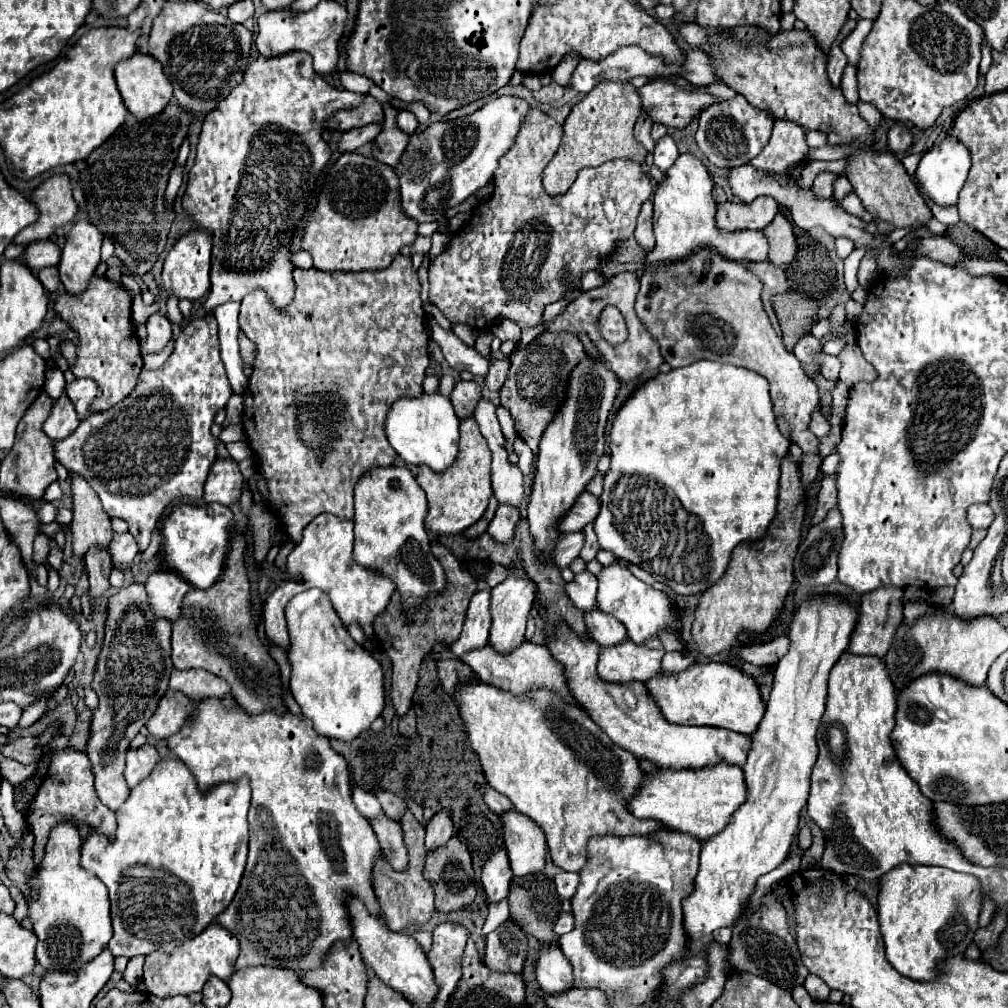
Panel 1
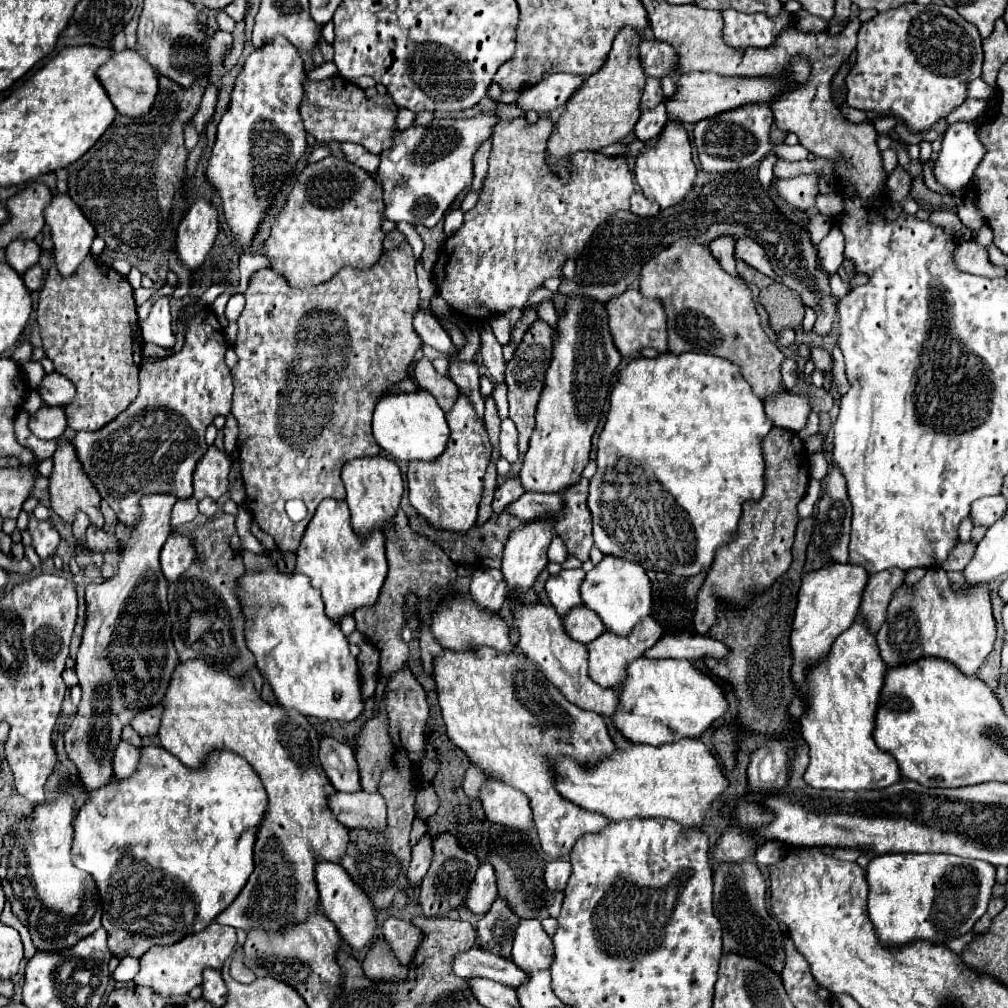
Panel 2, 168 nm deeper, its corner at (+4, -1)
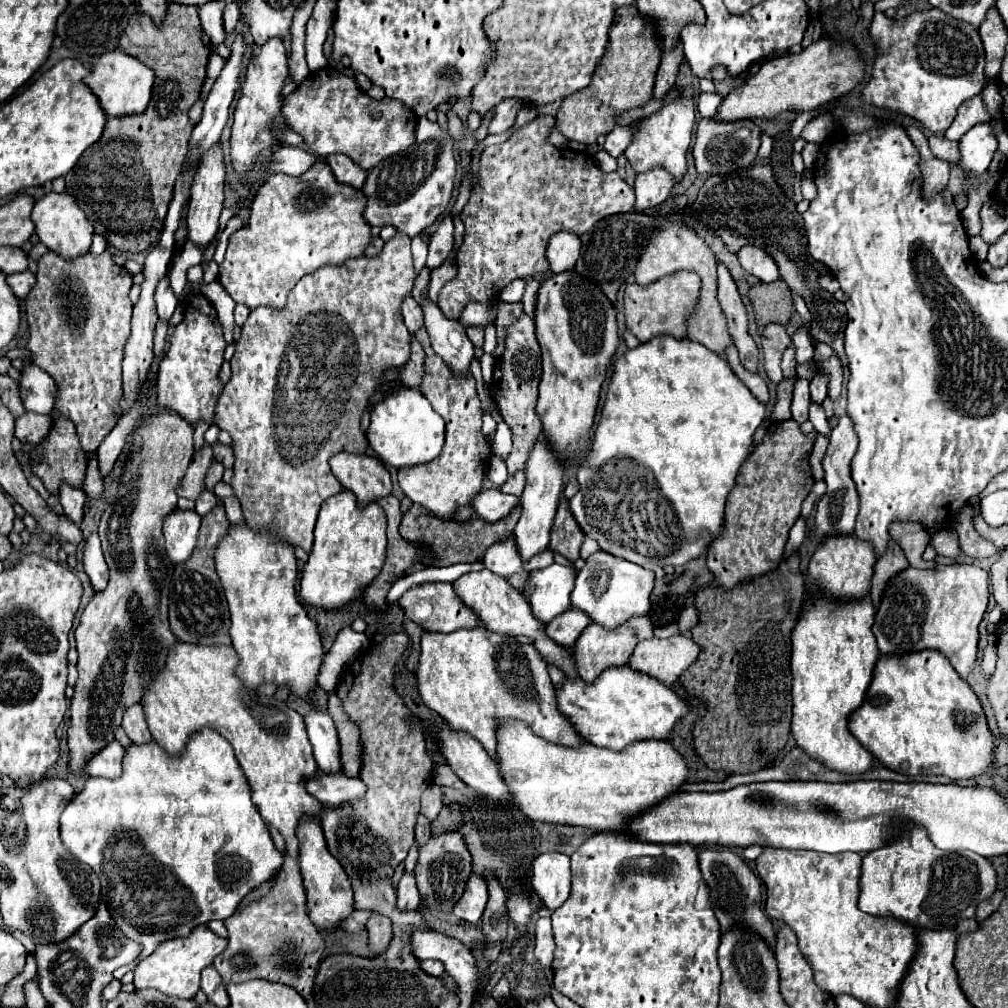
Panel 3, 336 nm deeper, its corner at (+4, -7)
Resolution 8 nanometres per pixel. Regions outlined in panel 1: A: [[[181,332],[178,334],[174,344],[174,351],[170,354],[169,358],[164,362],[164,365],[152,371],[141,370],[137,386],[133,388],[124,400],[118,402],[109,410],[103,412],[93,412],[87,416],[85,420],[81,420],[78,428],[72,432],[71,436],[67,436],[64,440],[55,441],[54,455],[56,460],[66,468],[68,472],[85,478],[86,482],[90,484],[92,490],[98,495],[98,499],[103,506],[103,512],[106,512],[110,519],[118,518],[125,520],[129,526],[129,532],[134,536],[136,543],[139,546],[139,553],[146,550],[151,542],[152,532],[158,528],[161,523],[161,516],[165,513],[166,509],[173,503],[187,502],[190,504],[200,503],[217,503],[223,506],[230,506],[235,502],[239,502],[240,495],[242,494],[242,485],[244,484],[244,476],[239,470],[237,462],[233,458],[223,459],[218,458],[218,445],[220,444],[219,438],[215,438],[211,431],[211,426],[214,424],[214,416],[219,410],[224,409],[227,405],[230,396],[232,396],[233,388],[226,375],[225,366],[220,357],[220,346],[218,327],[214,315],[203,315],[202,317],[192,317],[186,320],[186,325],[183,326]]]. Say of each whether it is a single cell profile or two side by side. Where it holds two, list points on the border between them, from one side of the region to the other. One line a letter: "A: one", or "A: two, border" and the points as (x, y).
A: two, border (217, 457), (209, 469), (203, 485), (203, 502)

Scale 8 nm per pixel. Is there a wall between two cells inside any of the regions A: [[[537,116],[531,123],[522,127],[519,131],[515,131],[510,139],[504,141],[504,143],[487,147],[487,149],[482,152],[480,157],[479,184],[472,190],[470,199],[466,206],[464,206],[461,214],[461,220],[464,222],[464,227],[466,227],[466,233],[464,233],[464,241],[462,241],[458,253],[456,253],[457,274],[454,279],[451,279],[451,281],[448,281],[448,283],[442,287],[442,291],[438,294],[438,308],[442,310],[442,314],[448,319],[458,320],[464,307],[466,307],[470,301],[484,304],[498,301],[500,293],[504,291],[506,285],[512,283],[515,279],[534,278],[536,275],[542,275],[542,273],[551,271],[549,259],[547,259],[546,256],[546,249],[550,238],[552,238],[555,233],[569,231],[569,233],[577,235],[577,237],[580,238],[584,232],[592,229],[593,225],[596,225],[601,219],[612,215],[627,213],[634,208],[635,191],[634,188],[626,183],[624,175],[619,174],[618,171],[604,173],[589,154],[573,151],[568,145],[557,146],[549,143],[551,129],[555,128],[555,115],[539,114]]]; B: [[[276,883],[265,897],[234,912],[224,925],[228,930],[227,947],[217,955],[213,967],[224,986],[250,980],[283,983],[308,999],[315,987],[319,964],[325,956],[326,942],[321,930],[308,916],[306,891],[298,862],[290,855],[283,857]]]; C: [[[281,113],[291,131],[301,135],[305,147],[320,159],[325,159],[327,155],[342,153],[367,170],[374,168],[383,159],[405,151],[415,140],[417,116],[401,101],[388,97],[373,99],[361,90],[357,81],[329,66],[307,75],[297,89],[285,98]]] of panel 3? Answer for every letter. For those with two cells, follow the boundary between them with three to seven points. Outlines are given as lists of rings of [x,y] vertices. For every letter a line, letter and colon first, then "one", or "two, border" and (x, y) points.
A: one
B: one
C: one

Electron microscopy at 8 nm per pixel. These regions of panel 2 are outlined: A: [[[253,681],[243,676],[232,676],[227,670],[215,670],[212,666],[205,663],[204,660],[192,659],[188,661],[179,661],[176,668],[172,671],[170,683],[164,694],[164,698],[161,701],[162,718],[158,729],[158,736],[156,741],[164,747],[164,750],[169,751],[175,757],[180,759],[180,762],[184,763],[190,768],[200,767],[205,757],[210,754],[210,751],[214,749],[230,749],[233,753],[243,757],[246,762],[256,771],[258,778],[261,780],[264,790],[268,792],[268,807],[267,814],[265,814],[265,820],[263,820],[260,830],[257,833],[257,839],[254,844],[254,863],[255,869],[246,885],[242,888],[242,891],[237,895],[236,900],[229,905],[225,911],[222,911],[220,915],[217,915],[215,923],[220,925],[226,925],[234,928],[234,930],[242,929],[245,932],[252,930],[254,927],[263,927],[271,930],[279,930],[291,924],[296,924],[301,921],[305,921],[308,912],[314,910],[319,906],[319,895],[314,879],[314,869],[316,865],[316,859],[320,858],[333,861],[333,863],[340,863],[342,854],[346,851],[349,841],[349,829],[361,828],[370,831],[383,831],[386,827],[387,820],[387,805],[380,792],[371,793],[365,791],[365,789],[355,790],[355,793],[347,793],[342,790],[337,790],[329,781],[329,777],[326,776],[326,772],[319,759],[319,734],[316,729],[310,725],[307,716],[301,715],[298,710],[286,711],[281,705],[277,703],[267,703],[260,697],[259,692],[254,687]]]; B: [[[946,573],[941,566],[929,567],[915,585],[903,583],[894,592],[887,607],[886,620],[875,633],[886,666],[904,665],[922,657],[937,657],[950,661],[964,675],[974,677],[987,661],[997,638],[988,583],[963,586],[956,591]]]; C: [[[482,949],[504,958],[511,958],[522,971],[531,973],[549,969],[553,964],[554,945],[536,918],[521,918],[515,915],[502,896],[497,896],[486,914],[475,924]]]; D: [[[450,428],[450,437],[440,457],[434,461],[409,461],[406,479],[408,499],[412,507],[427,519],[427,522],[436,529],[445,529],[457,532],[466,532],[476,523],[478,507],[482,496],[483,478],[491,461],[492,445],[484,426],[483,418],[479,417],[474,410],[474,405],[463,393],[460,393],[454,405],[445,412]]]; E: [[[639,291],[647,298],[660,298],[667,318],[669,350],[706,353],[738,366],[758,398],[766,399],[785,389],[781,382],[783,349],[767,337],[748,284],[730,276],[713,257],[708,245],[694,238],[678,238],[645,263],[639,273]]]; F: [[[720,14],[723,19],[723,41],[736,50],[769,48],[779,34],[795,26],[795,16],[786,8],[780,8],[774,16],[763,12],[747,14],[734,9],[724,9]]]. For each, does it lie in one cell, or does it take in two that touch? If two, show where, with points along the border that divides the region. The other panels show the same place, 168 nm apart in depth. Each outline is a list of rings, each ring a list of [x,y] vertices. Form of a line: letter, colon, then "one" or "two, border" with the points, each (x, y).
A: two, border (336, 789), (326, 798), (326, 803), (337, 820), (348, 830)
B: one
C: two, border (520, 917), (514, 930), (510, 951), (511, 957)
D: one
E: one
F: one

